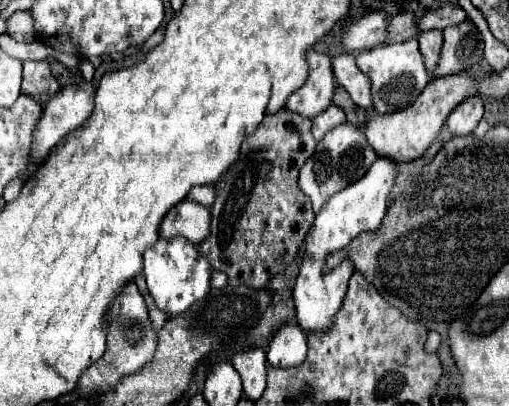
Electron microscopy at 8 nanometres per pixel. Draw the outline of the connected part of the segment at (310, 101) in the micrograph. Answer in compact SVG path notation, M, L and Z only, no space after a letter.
M310 51L308 65L310 75L306 83L288 97L286 109L302 117L316 117L332 103L336 83L330 69L330 57L326 57L324 53Z

